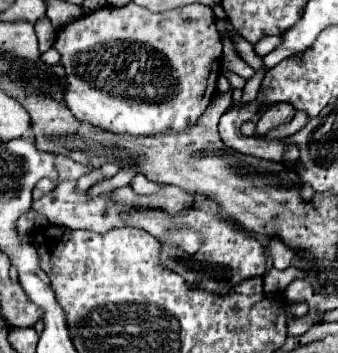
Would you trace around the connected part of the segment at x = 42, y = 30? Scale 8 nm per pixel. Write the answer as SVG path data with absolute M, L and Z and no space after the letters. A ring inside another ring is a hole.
M41 17L41 19L35 23L35 29L37 29L37 39L39 39L39 49L41 49L41 51L47 51L47 49L53 45L55 35L57 35L57 31L51 27L49 17Z

